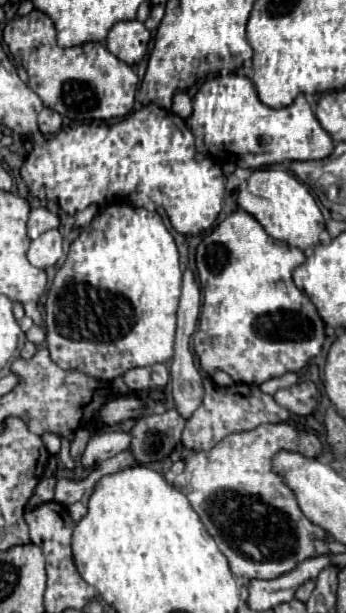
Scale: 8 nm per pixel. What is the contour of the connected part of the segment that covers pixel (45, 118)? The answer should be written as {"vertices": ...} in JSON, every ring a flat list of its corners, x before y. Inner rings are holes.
{"vertices":[[43,107,43,111,39,113,39,131,43,135,49,135,49,133,57,133,61,129,61,115,57,115,57,111,49,109,49,107]]}

